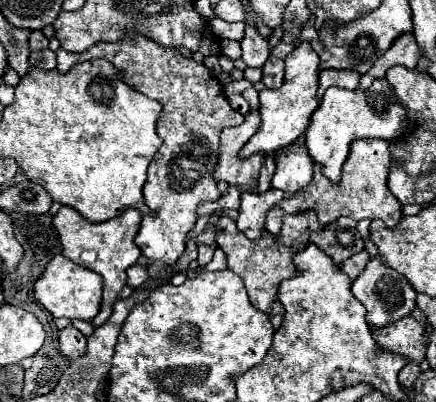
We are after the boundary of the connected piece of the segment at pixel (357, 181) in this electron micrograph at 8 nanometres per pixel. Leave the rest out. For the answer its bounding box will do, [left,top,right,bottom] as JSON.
[266,138,402,236]

